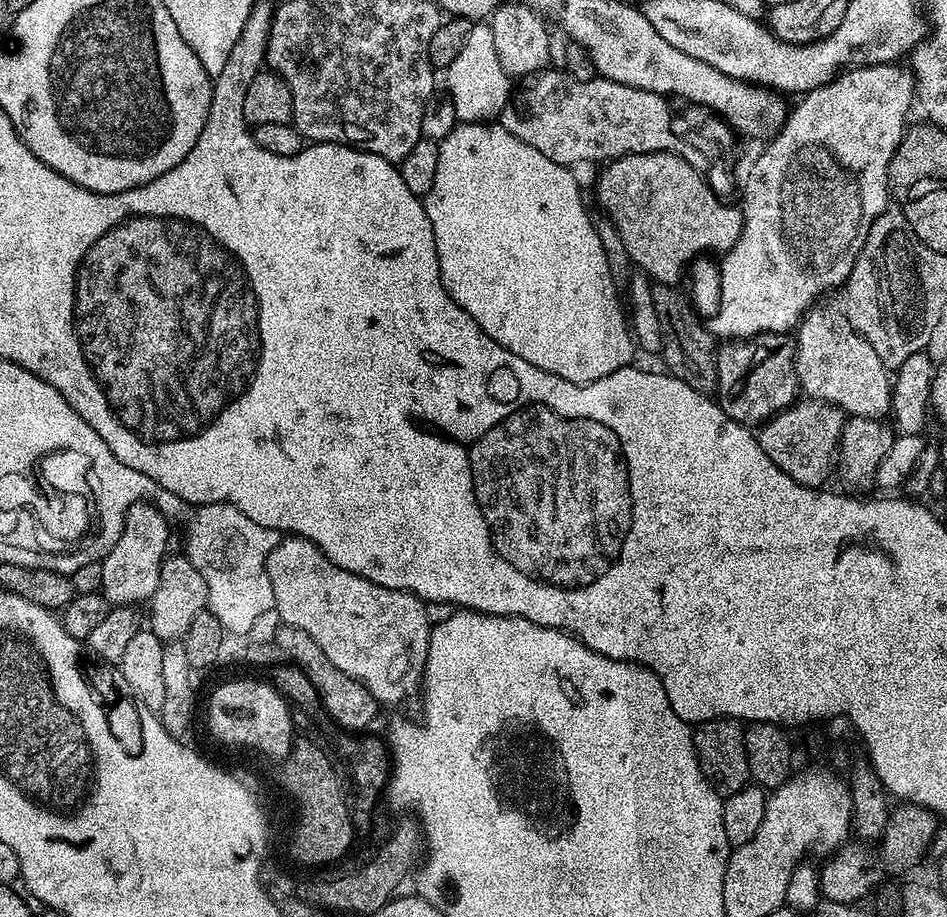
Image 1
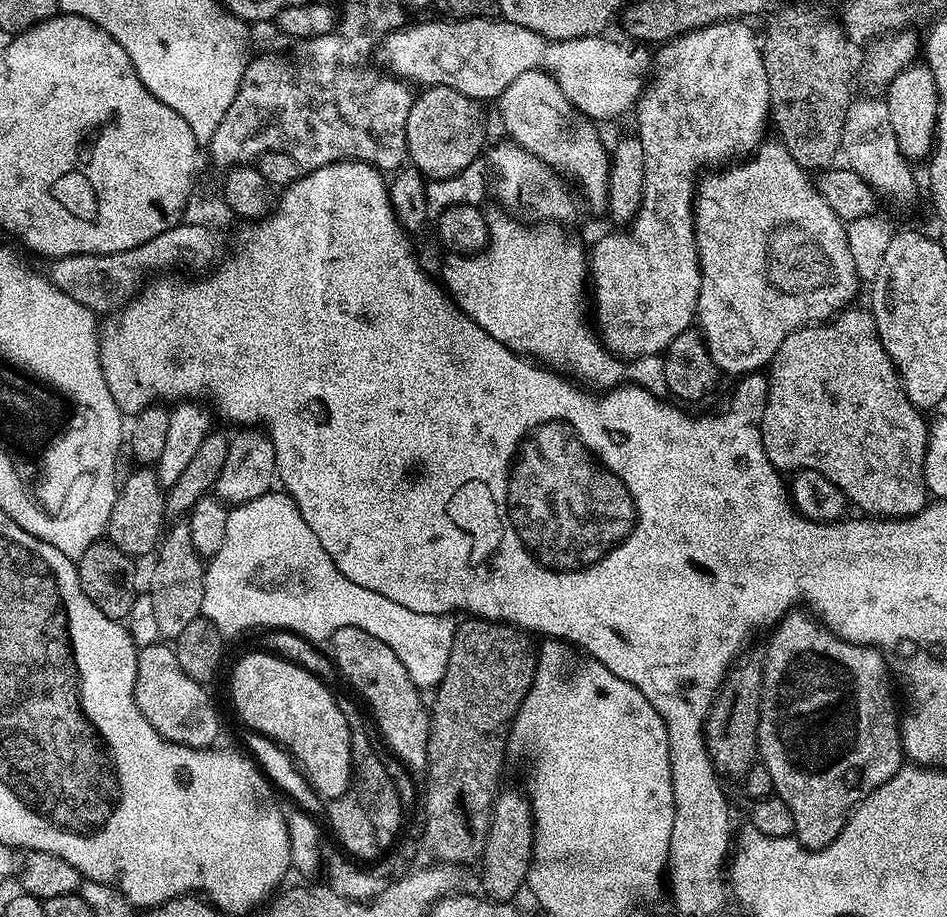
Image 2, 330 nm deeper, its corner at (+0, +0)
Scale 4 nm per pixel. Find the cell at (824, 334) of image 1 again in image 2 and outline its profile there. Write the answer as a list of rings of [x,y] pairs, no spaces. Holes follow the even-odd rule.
[[[764,142],[759,145],[747,157],[748,160],[745,164],[736,164],[733,168],[724,168],[721,172],[716,172],[713,176],[708,176],[704,181],[701,179],[699,183],[695,185],[694,188],[694,223],[696,226],[696,248],[700,251],[700,297],[698,298],[698,306],[696,307],[698,313],[698,328],[702,333],[704,338],[704,345],[708,347],[708,353],[713,362],[716,363],[717,369],[721,373],[729,372],[732,375],[732,378],[739,378],[750,372],[758,372],[764,369],[767,369],[771,365],[772,359],[778,354],[778,346],[782,346],[782,342],[787,338],[794,330],[799,328],[806,328],[809,324],[819,324],[821,322],[827,322],[836,315],[837,312],[844,311],[845,308],[849,307],[853,303],[852,300],[856,296],[856,291],[859,290],[860,285],[862,285],[862,280],[856,275],[856,270],[854,266],[854,258],[850,254],[850,245],[847,241],[847,230],[845,228],[845,223],[843,220],[840,220],[838,214],[830,208],[826,198],[822,196],[819,190],[816,189],[813,181],[810,179],[809,173],[805,169],[798,166],[798,162],[794,162],[794,158],[790,155],[786,149],[784,149],[783,144],[779,142],[773,142],[773,144],[768,144],[769,142]]]

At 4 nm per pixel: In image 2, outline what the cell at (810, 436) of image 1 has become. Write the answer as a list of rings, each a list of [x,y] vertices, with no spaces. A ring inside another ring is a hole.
[[[849,306],[844,309],[842,312],[837,312],[835,316],[832,317],[831,320],[827,322],[821,322],[819,324],[809,324],[806,328],[799,328],[798,330],[794,330],[791,332],[789,336],[782,342],[782,346],[778,346],[778,354],[772,359],[770,365],[770,379],[768,382],[768,402],[764,407],[764,416],[760,420],[760,433],[762,434],[762,443],[764,443],[764,452],[770,458],[770,462],[774,467],[784,474],[795,474],[797,472],[805,472],[806,470],[814,470],[818,474],[822,474],[826,478],[830,478],[830,482],[834,482],[834,486],[838,486],[844,491],[845,497],[849,501],[852,500],[857,504],[858,507],[861,508],[861,513],[867,514],[869,517],[876,518],[903,518],[906,516],[913,516],[914,514],[918,514],[922,509],[927,508],[930,503],[930,493],[927,488],[927,484],[924,481],[923,476],[923,464],[924,459],[926,458],[926,450],[927,450],[927,440],[928,440],[928,429],[929,429],[929,421],[924,421],[925,413],[921,411],[919,408],[915,408],[908,401],[908,396],[904,392],[904,389],[900,382],[900,373],[896,370],[896,363],[890,358],[890,354],[884,348],[882,344],[882,338],[878,334],[878,330],[876,329],[876,319],[872,316],[871,311],[867,307],[864,308],[856,308],[857,306]]]

